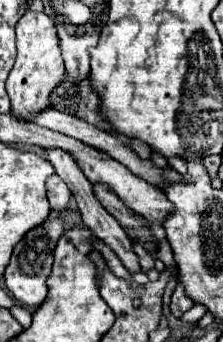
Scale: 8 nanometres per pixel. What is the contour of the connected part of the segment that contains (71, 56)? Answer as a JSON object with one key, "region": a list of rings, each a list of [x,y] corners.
{"region":[[[60,25],[58,35],[60,35],[60,47],[62,47],[62,57],[64,57],[64,63],[66,63],[68,77],[74,83],[80,83],[90,73],[88,47],[98,43],[100,31],[72,33],[72,27]]]}

